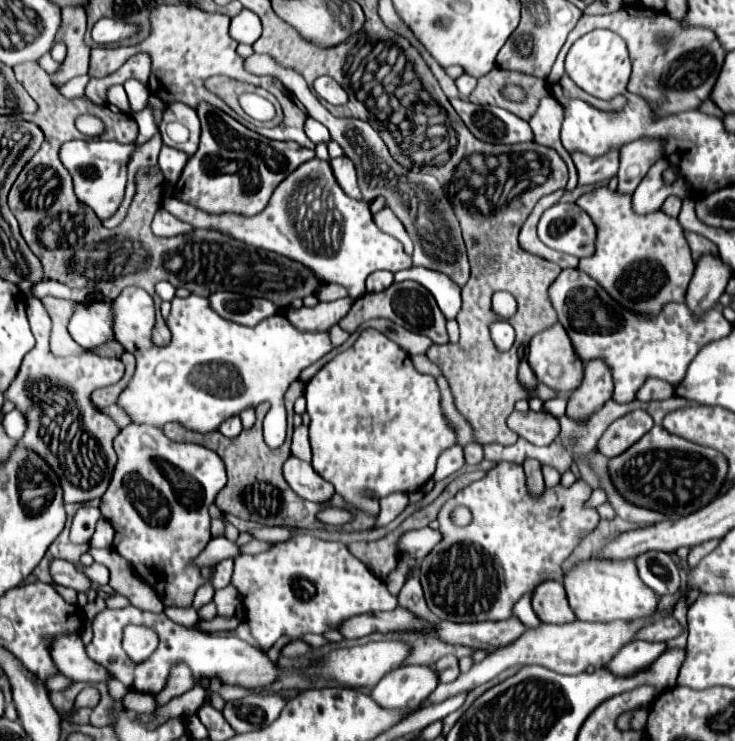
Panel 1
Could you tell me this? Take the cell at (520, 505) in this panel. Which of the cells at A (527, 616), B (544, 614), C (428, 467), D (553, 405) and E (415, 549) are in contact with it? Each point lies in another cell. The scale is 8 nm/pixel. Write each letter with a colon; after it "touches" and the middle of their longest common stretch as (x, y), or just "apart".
A: touches (518, 600)
B: touches (544, 581)
C: apart
D: apart
E: touches (435, 544)

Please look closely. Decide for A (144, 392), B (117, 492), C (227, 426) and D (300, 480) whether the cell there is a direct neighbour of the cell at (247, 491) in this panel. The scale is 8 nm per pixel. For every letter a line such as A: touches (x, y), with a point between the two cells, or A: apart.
A: touches (189, 428)
B: touches (205, 447)
C: touches (229, 436)
D: touches (286, 480)

